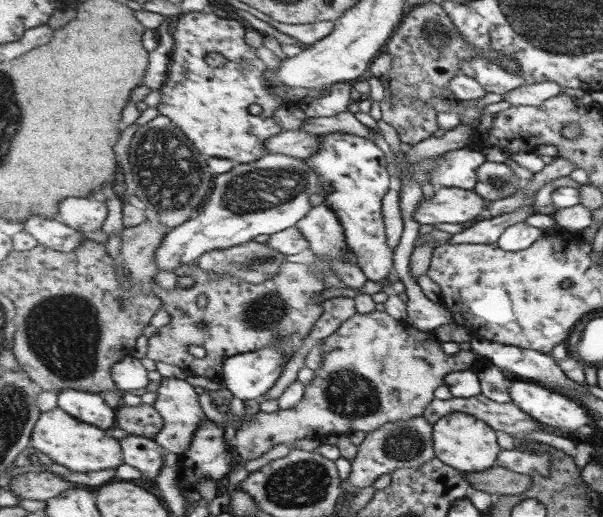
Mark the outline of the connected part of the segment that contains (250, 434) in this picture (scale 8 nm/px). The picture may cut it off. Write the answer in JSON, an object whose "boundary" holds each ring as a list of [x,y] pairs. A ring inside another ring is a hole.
{"boundary":[[[388,312],[355,313],[342,322],[331,336],[324,339],[321,368],[315,371],[313,380],[306,386],[301,402],[289,410],[279,408],[269,413],[245,413],[239,420],[239,428],[231,442],[232,448],[242,461],[255,460],[265,456],[265,452],[269,452],[277,444],[293,447],[298,440],[326,439],[333,433],[370,433],[383,427],[385,423],[423,416],[435,400],[435,390],[444,384],[444,377],[457,371],[481,370],[492,364],[490,358],[481,356],[471,349],[458,351],[453,355],[445,354],[441,343],[430,330],[422,331],[407,321],[393,318]]]}

